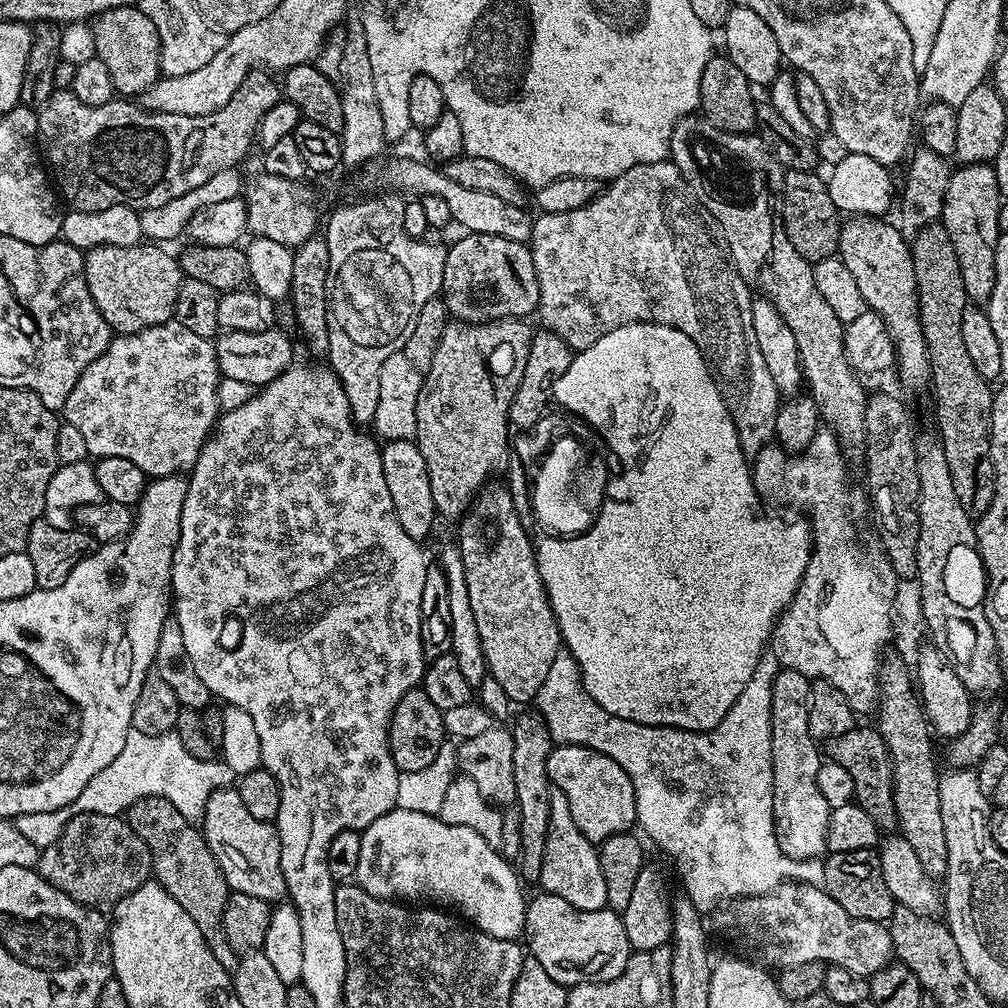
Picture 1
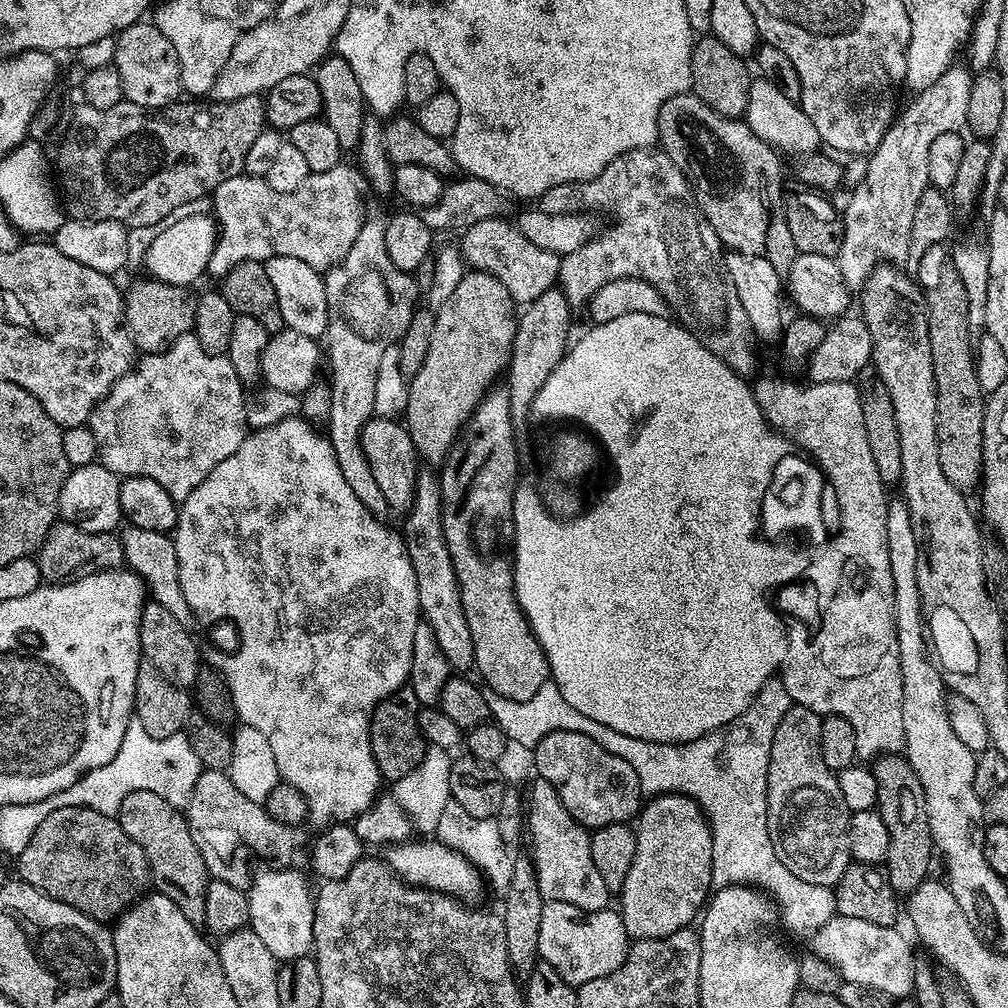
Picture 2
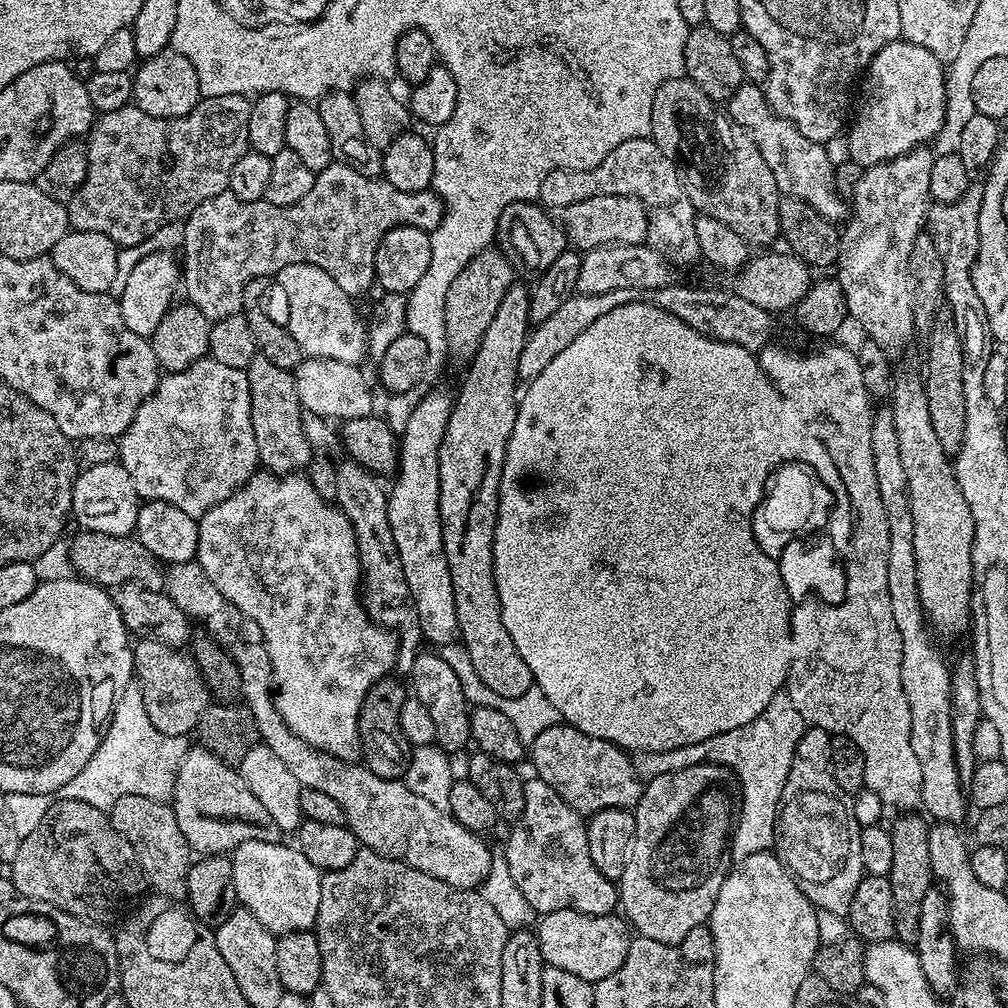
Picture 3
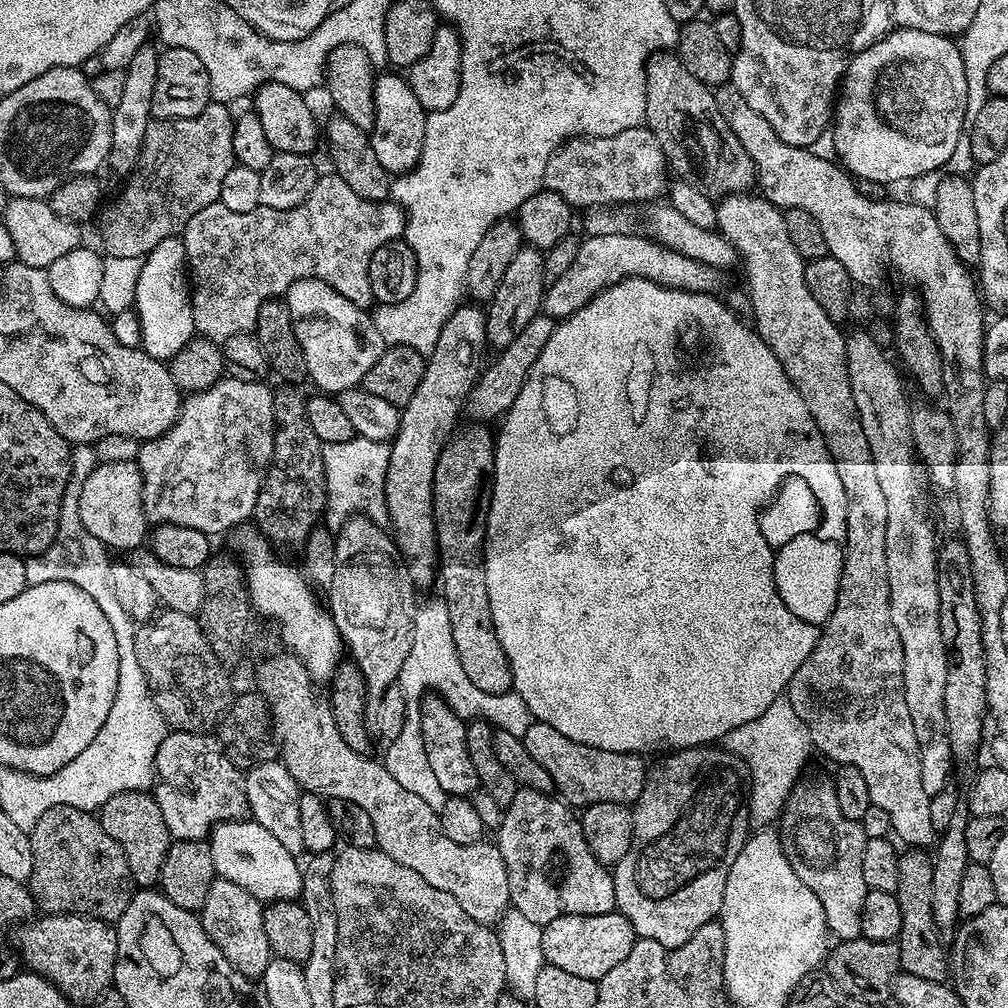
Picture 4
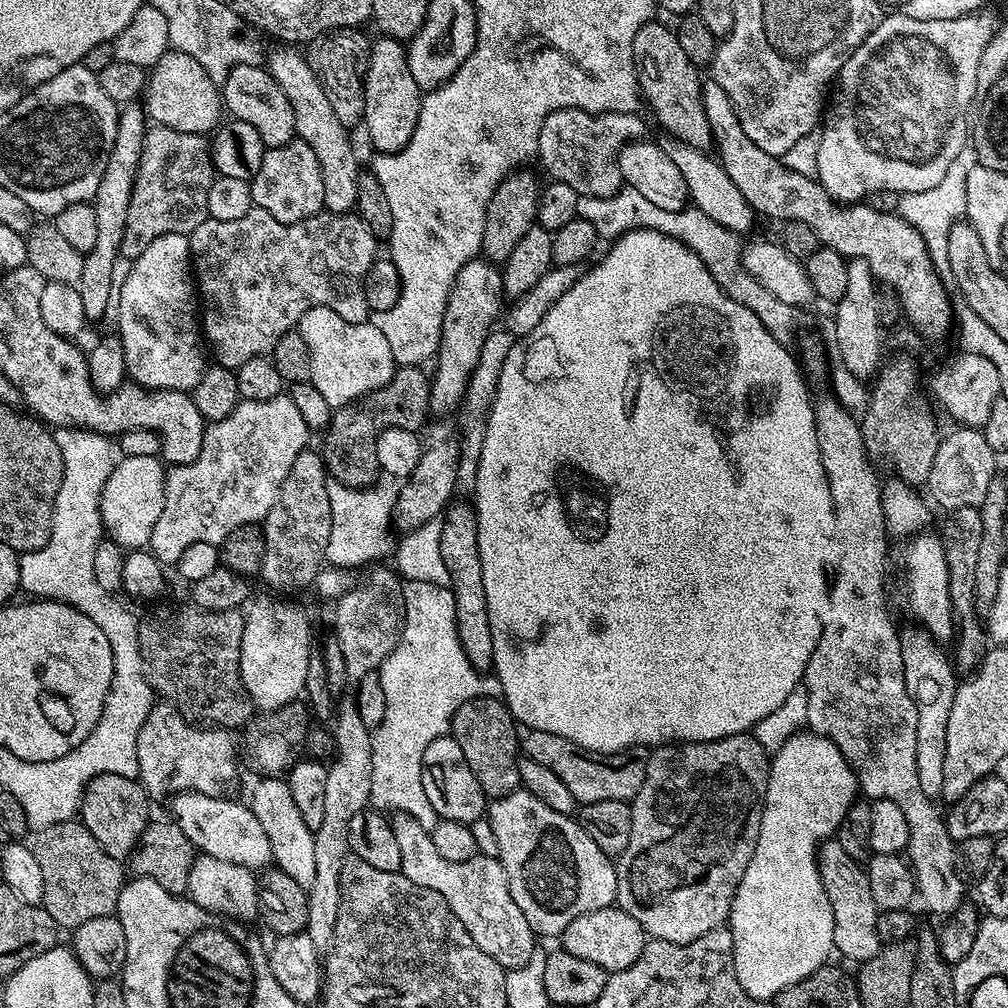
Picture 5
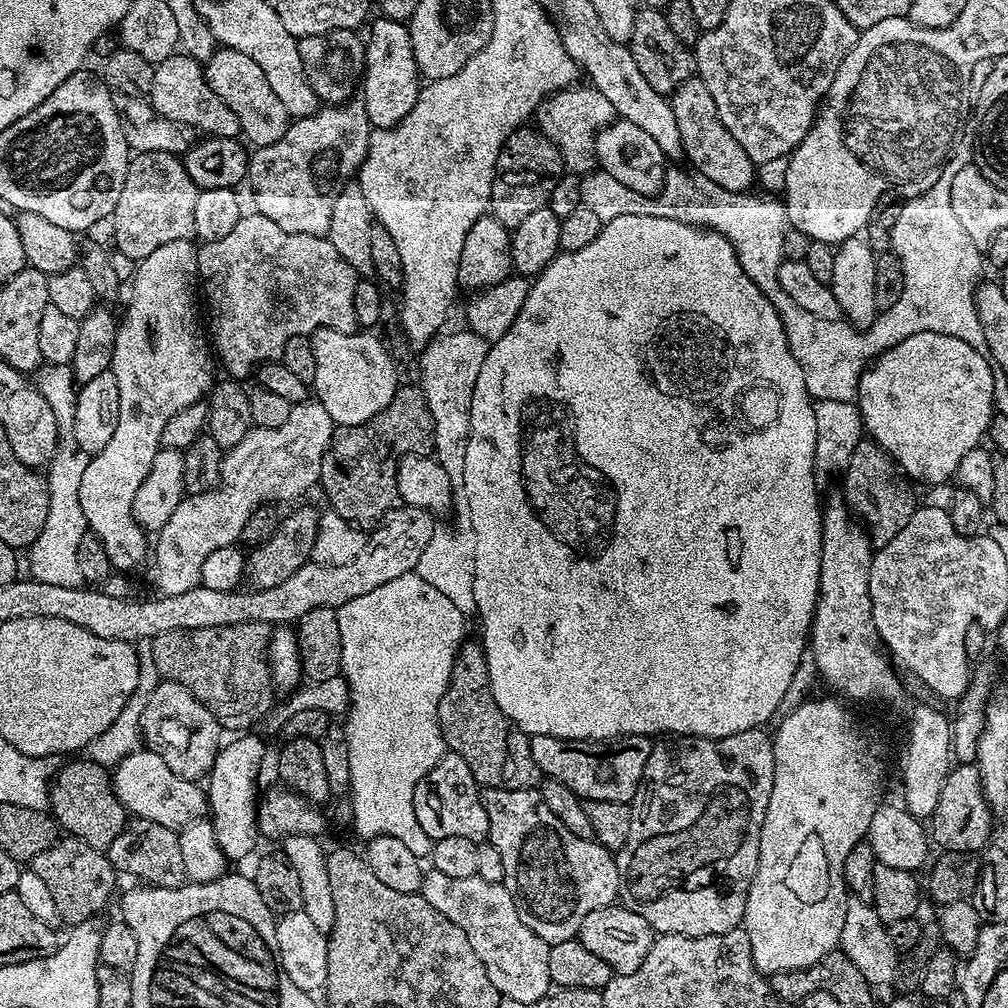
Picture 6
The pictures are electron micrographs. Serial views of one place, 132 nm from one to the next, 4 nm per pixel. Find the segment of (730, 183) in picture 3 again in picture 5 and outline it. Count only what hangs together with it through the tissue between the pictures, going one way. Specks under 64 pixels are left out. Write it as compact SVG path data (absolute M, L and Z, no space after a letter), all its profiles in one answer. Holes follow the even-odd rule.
M649 22L634 34L634 62L636 63L636 83L640 86L640 95L643 103L648 104L650 111L656 115L656 120L665 128L667 135L673 140L680 140L701 150L713 147L712 131L706 122L704 107L700 102L700 90L702 87L702 76L699 76L697 65L686 58L686 50L682 50L682 42L678 42L675 31L664 24Z

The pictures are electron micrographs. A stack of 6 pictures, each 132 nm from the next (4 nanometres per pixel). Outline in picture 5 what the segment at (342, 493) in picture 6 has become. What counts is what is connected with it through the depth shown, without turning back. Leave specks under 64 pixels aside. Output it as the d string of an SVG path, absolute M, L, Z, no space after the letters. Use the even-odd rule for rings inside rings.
M400 366L396 373L378 390L368 393L359 403L347 404L332 413L324 436L322 455L325 469L335 483L350 488L367 488L378 480L376 439L388 428L401 428L414 433L421 431L424 419L430 416L429 373L420 366Z

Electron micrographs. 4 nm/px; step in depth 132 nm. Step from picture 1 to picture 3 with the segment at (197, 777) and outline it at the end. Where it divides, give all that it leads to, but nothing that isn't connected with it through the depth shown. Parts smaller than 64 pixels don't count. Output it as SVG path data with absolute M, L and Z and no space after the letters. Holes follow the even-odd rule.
M130 682L116 698L116 704L112 708L112 719L104 729L104 737L98 750L94 750L90 762L86 762L82 770L78 770L78 775L70 778L70 782L66 782L66 786L61 788L64 792L96 792L96 808L105 810L111 810L114 802L118 802L118 798L126 794L142 794L146 798L167 801L174 790L178 766L189 747L189 741L185 737L162 734L156 729L154 722L150 722L149 716L146 715L146 704L142 702L139 684Z

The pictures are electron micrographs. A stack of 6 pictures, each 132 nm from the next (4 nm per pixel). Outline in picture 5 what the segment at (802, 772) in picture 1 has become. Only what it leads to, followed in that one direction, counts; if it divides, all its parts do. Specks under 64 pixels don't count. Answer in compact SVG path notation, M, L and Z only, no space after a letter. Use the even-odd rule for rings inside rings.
M829 838L818 849L818 863L822 886L826 886L826 898L830 898L830 910L834 910L834 942L833 949L841 952L848 960L863 962L874 958L882 947L878 938L878 918L880 912L874 906L874 898L870 894L870 882L867 871L861 861L850 858L846 850L842 850L839 839Z

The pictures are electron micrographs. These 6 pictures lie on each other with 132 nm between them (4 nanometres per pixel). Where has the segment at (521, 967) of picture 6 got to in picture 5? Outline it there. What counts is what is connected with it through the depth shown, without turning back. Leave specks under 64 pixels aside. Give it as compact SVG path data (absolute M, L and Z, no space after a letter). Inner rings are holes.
M396 814L391 817L391 822L402 854L401 874L410 878L414 886L442 894L442 898L446 898L446 906L450 906L458 922L466 926L466 934L470 934L470 938L474 938L474 942L478 942L478 946L486 950L494 962L506 970L526 963L530 954L537 951L538 937L530 922L526 922L526 914L518 910L506 882L506 870L499 859L478 854L466 862L450 862L438 854L431 831L422 827L413 816Z

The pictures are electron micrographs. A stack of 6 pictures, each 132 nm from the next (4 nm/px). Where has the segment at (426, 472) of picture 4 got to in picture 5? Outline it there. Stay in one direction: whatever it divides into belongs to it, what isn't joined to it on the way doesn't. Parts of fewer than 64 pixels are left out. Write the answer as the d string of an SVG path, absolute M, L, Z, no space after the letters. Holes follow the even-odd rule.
M477 258L458 270L446 302L446 314L442 318L440 349L434 357L436 373L433 371L430 376L429 409L433 413L457 411L467 392L472 371L478 366L483 343L493 330L495 320L499 316L501 319L505 304L504 273L493 261Z

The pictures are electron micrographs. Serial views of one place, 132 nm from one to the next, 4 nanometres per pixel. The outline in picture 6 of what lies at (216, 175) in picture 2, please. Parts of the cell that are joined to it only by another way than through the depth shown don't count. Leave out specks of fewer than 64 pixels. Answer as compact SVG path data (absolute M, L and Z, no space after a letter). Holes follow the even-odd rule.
M142 152L133 155L126 170L126 186L122 186L122 194L118 198L118 206L114 206L110 217L112 236L116 239L115 251L139 262L158 250L158 246L166 246L166 242L192 240L196 236L194 230L194 206L198 202L201 189L186 174L183 159L176 152Z

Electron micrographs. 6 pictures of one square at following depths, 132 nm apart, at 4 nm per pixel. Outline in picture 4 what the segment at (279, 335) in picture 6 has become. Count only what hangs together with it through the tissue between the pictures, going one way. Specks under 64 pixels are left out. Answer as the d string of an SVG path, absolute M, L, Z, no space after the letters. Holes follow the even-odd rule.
M335 174L321 175L308 197L293 208L278 210L263 206L250 210L250 214L234 214L219 202L198 210L182 233L184 258L190 273L190 291L194 326L205 340L224 345L230 338L247 332L255 333L258 310L266 300L283 297L288 288L299 280L321 280L329 284L342 298L354 302L365 310L373 307L370 290L370 258L374 250L404 235L404 211L391 199L363 200Z

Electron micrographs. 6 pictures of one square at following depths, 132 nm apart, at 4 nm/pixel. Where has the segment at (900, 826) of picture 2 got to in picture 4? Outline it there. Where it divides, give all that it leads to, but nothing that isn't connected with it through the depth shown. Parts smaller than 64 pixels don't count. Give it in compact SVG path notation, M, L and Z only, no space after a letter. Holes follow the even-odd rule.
M904 850L898 862L898 906L902 906L902 930L900 931L900 966L907 975L939 982L950 976L950 952L943 940L942 929L934 922L934 910L930 906L930 885L934 883L932 856L924 850Z

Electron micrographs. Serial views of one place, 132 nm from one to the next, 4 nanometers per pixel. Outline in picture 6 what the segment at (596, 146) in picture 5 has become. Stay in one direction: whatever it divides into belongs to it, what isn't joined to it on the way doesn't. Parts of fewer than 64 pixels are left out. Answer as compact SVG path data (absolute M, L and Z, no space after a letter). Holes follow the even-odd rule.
M573 86L553 92L547 100L536 107L534 117L539 131L544 133L562 154L565 169L572 174L585 174L597 167L596 139L607 124L617 119L614 106L610 106L606 94L591 86Z

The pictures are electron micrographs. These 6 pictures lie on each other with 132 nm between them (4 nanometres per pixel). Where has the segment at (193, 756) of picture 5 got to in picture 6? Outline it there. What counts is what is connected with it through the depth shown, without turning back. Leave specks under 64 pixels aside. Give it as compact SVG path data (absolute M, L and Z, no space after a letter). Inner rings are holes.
M161 679L148 696L146 710L142 710L140 735L143 743L157 752L174 774L195 782L208 776L222 745L222 729L214 714L210 714L186 686L178 686L178 682L166 679Z

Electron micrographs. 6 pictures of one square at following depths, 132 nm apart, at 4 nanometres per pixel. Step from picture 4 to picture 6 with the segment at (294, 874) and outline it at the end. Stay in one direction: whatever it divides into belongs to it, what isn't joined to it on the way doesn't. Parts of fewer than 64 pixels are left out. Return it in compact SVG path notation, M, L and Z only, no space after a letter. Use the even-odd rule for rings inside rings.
M140 748L115 765L111 773L112 788L122 806L137 819L180 830L209 811L207 793L193 780L174 774L157 752Z

